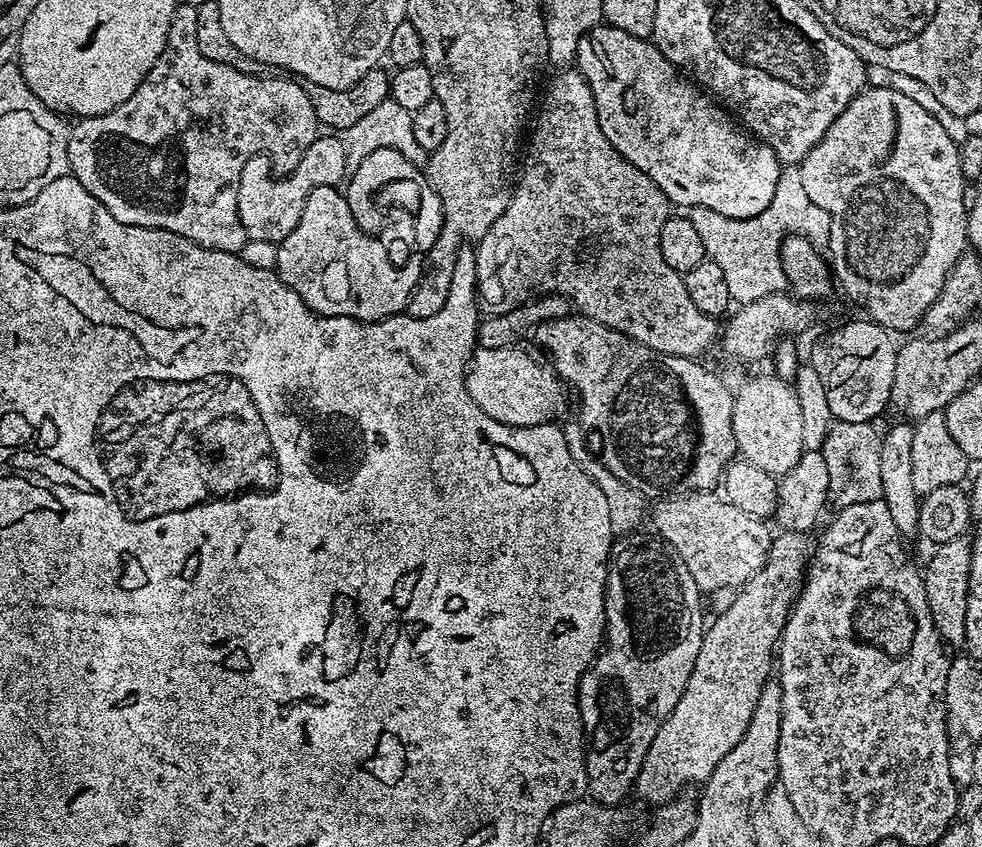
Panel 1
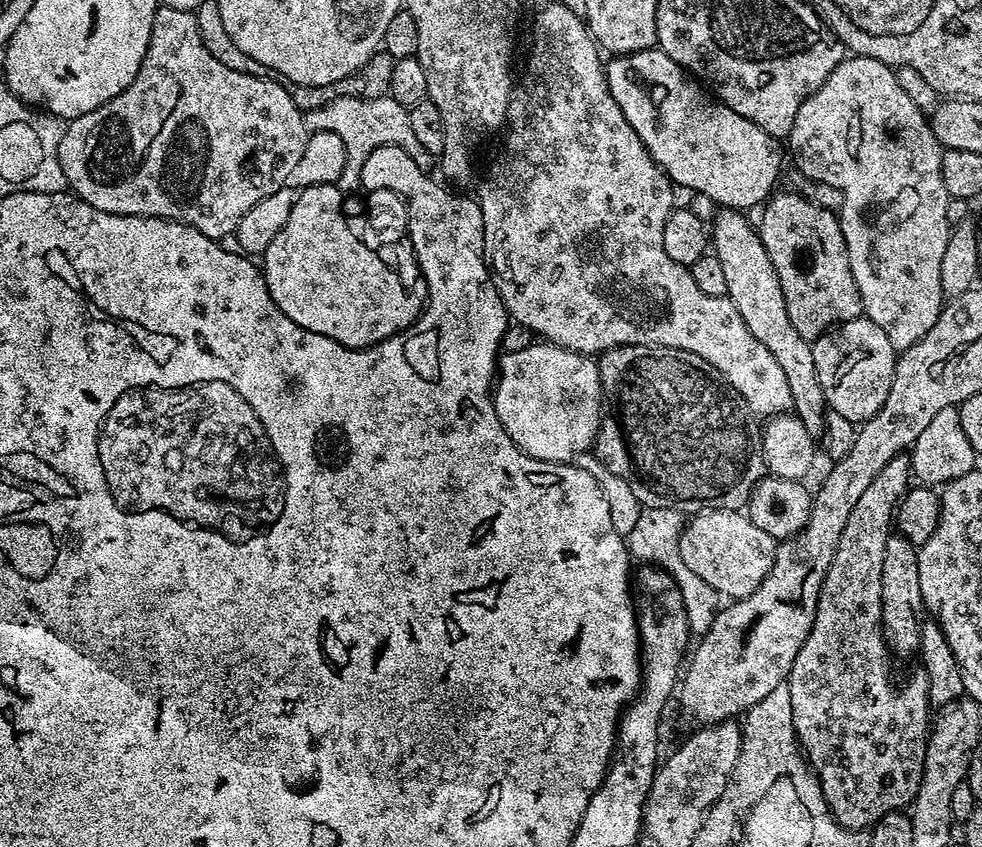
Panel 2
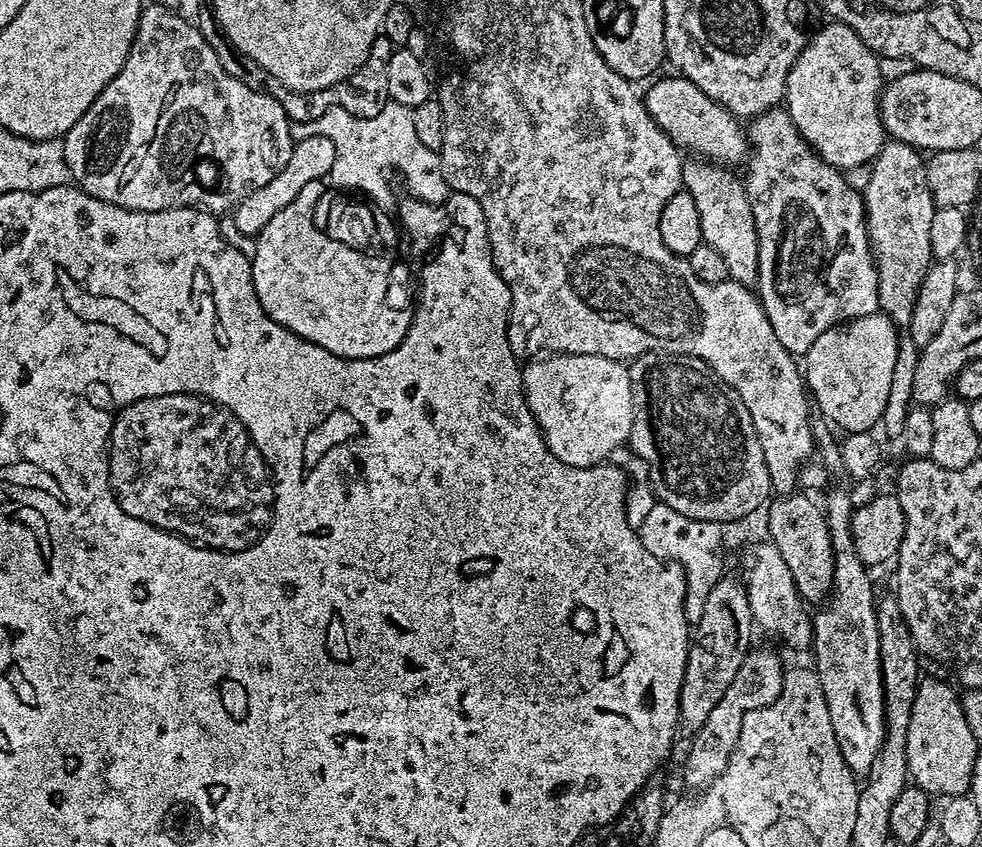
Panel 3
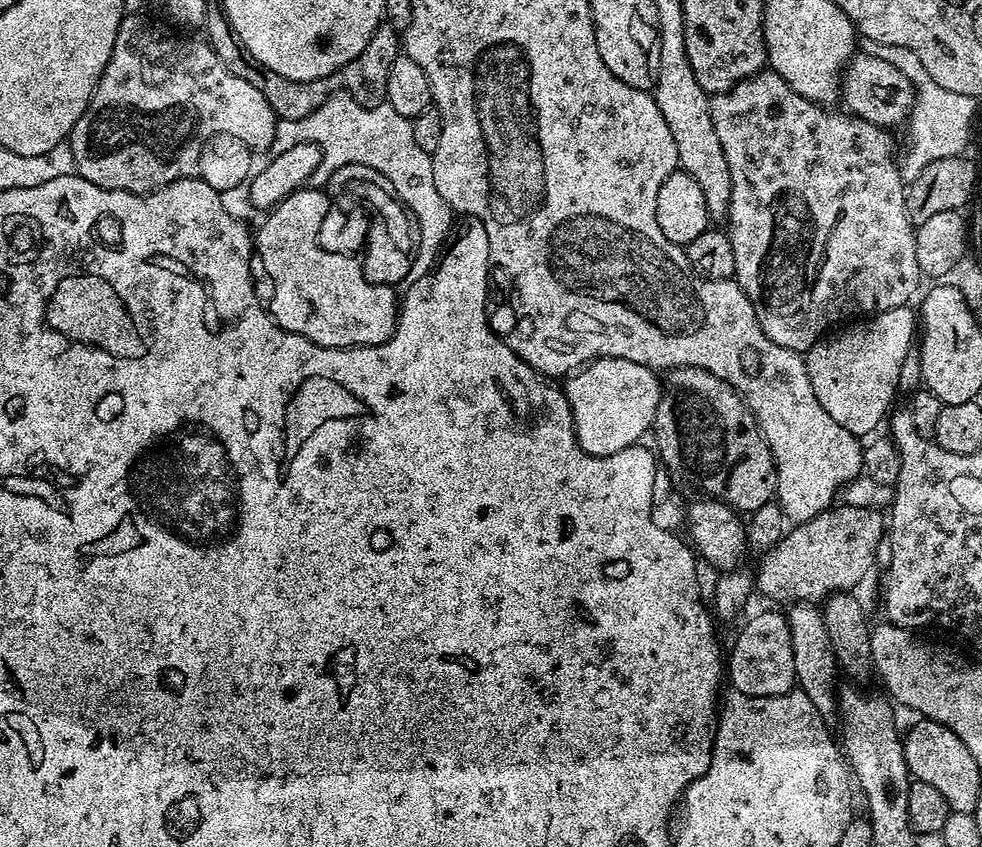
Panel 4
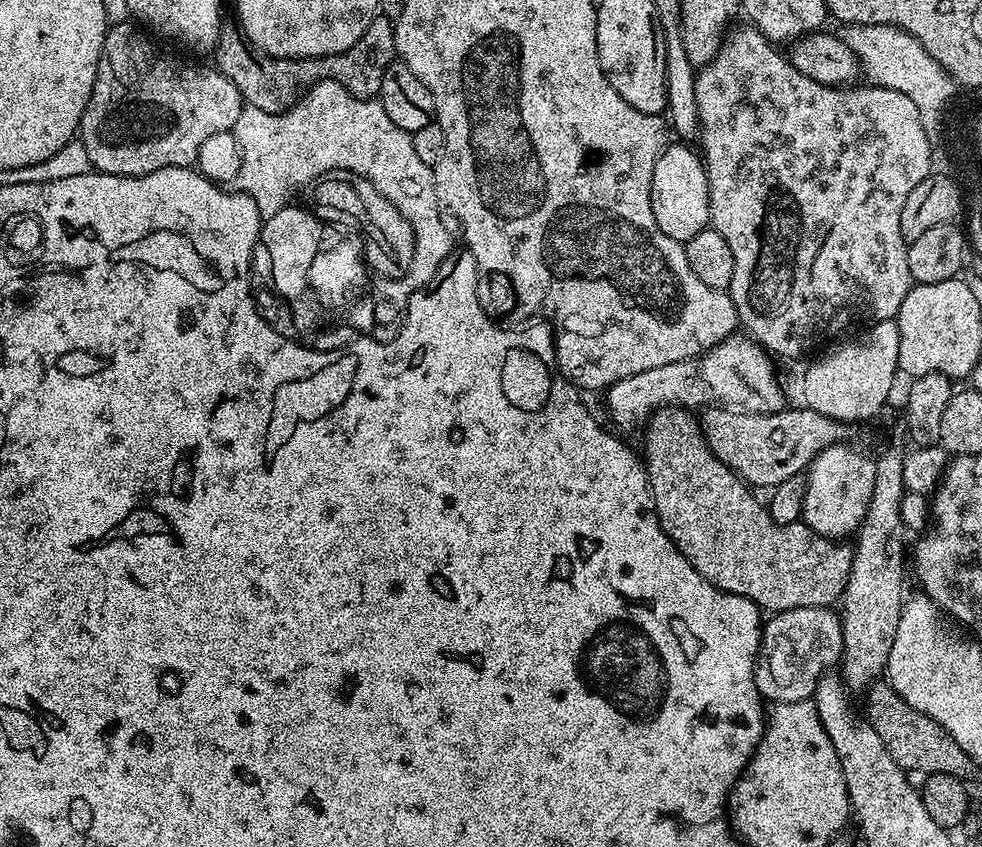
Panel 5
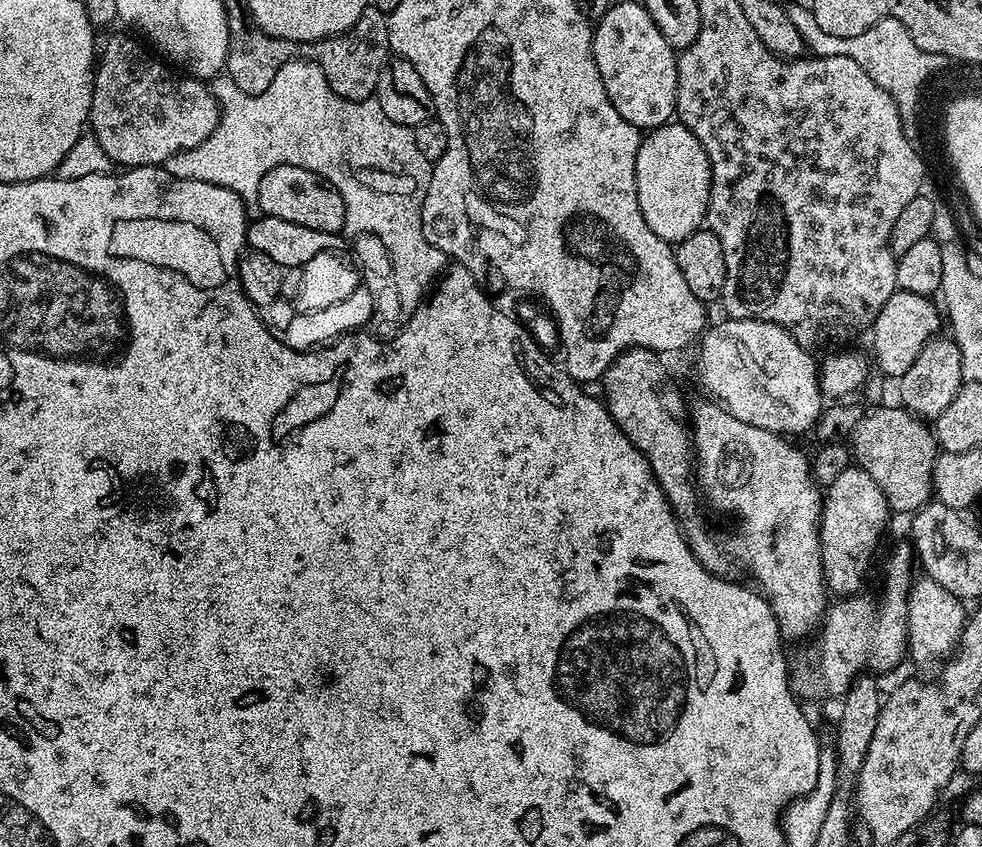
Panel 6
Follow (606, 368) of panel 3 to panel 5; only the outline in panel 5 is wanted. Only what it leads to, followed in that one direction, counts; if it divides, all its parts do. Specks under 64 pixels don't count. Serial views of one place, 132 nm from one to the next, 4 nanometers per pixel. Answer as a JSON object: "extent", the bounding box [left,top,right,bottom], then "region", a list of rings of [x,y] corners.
{"extent":[606,335,786,428],"region":[[[733,335],[695,360],[670,362],[670,366],[642,370],[642,374],[634,374],[611,384],[606,389],[606,396],[608,412],[612,415],[613,422],[624,428],[632,428],[636,423],[639,425],[647,421],[657,410],[664,410],[669,406],[696,410],[705,402],[712,406],[746,412],[781,411],[786,401],[784,392],[780,389],[780,380],[776,377],[776,368],[772,365],[773,357],[755,339],[740,335]]]}

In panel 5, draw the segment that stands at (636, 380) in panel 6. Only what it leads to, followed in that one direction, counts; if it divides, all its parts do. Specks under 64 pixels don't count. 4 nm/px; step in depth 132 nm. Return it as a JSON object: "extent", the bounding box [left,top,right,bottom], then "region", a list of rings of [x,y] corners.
{"extent":[642,410,853,614],"region":[[[657,410],[648,417],[644,428],[644,452],[642,451],[642,463],[644,472],[648,476],[648,489],[652,495],[652,506],[656,510],[656,517],[662,526],[665,534],[674,542],[674,546],[706,578],[715,588],[720,588],[724,592],[729,592],[742,598],[750,598],[765,613],[775,614],[786,610],[798,610],[799,608],[811,608],[813,610],[824,610],[835,605],[844,595],[844,587],[850,578],[850,566],[852,565],[853,545],[839,540],[827,540],[822,534],[810,530],[802,522],[795,524],[779,524],[774,522],[774,518],[769,514],[767,507],[759,500],[757,493],[749,485],[745,484],[735,472],[731,472],[722,461],[710,450],[706,442],[704,432],[700,428],[699,419],[688,410]]]}

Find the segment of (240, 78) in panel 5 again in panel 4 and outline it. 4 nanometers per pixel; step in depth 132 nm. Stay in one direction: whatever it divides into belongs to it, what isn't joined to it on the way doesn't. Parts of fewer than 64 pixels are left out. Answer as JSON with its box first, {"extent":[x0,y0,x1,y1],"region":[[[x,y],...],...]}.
{"extent":[206,22,402,120],"region":[[[382,22],[374,30],[370,42],[366,42],[362,54],[358,54],[358,58],[354,58],[346,66],[342,66],[337,72],[326,78],[298,82],[290,78],[282,78],[282,74],[274,74],[274,70],[263,68],[261,64],[249,58],[231,27],[223,27],[210,29],[208,36],[206,35],[207,43],[211,44],[212,49],[218,54],[218,58],[222,58],[222,62],[229,70],[238,74],[238,78],[246,78],[246,82],[250,82],[250,86],[258,86],[258,90],[262,90],[262,98],[266,98],[266,102],[270,102],[270,106],[275,110],[280,120],[306,118],[310,114],[314,114],[314,110],[318,110],[318,106],[322,106],[322,102],[341,94],[354,97],[362,106],[376,108],[379,104],[387,101],[386,82],[390,78],[390,66],[394,66],[394,62],[402,54],[401,33],[389,26],[388,23]]]}

